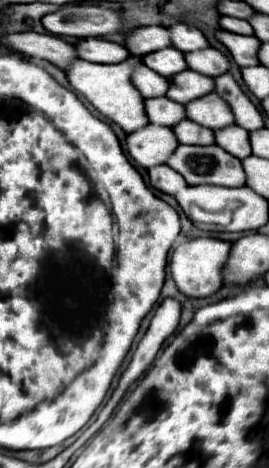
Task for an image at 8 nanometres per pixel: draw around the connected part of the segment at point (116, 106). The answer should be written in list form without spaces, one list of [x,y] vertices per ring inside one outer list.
[[[128,57],[128,61],[116,65],[98,65],[98,63],[74,59],[72,65],[68,65],[66,69],[66,77],[70,87],[82,93],[106,119],[118,123],[126,133],[132,133],[148,123],[148,117],[144,115],[144,99],[140,97],[140,93],[136,93],[136,87],[130,81],[130,73],[136,63],[140,63],[138,57]]]

